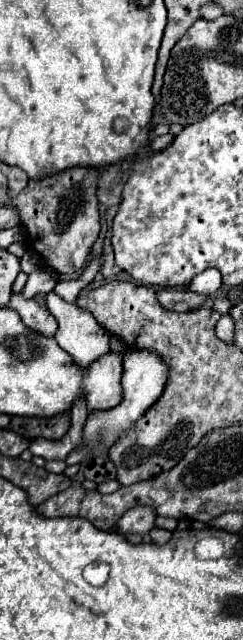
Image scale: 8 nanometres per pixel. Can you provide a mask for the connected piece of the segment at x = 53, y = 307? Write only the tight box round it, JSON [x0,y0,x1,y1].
[45,292,111,368]

